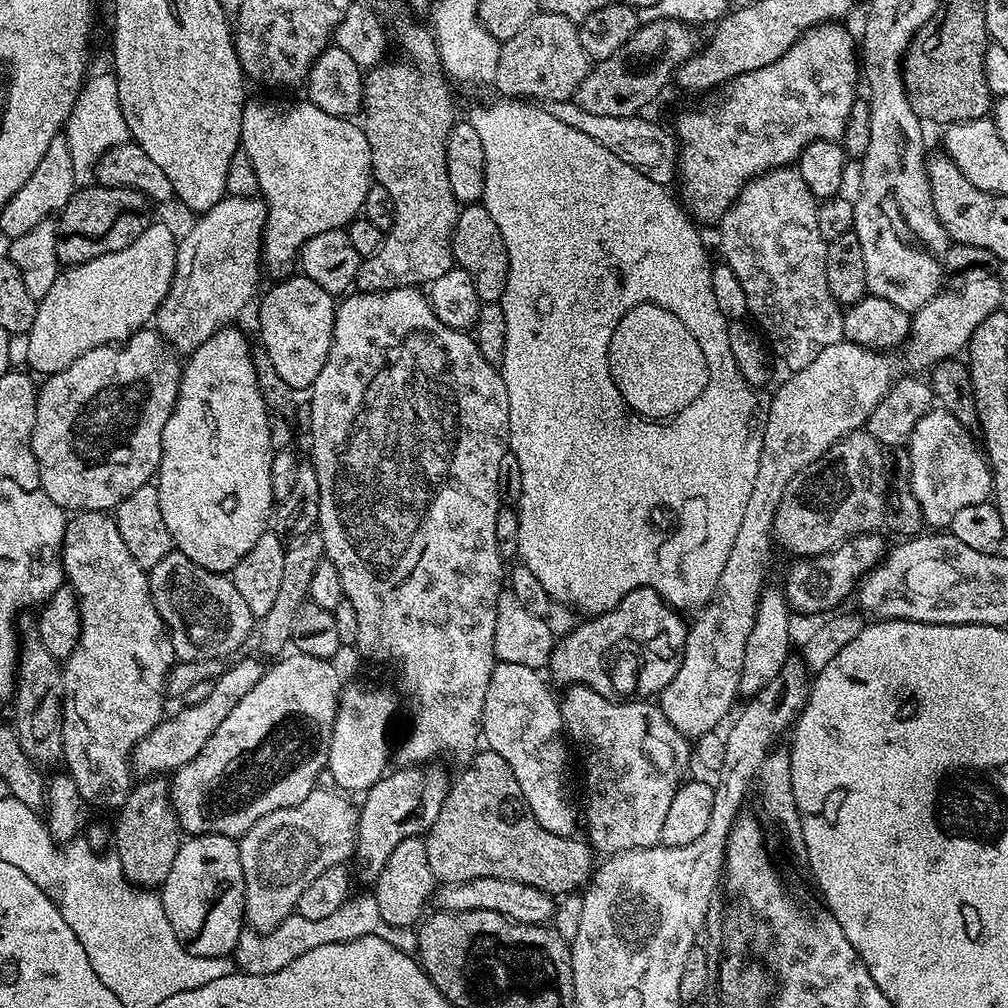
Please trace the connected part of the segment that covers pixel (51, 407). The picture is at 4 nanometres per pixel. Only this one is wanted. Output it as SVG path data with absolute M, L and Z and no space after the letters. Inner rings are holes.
M145 326L140 331L129 336L123 343L104 344L101 348L86 350L82 358L78 358L66 370L56 372L47 377L39 385L36 394L36 417L34 418L34 430L32 431L32 449L34 458L38 458L38 470L40 471L40 488L54 501L59 508L67 510L69 513L76 514L81 510L86 512L104 512L105 510L115 509L116 505L121 504L138 486L149 483L157 475L162 458L162 430L170 418L170 414L176 405L178 390L180 389L180 377L182 375L181 361L176 361L177 353L173 345L169 344L159 332L151 327Z

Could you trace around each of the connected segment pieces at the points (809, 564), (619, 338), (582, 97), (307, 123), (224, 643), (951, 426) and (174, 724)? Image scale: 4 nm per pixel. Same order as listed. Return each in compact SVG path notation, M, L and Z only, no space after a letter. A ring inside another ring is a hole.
M868 532L864 536L854 536L821 556L797 559L796 568L789 570L782 591L793 609L821 608L824 614L831 613L832 607L834 610L839 609L839 604L855 593L857 581L863 580L864 575L875 568L885 555L886 547L884 548L884 540L880 534Z
M639 304L619 320L608 347L608 365L623 400L644 419L671 419L708 385L708 363L697 339L680 317L657 304Z
M649 20L643 26L637 28L635 34L617 50L610 54L610 58L597 60L591 65L586 78L578 86L574 97L576 104L582 106L590 114L606 114L607 116L635 116L643 113L644 107L667 86L675 77L677 68L687 58L697 51L696 40L692 37L693 29L682 23L681 20Z
M307 99L301 100L252 100L242 110L242 134L240 146L254 162L258 174L259 195L268 205L268 221L264 227L262 264L272 278L287 278L293 275L300 248L314 234L326 230L344 228L361 215L366 194L374 183L370 146L359 123L351 119L326 114Z
M173 550L162 558L148 572L148 585L152 591L152 601L168 627L172 645L176 651L177 661L186 660L224 660L231 652L236 652L254 632L254 617L250 606L242 599L242 594L234 586L234 582L224 574L211 572L186 558L186 554Z
M933 410L928 412L922 419L920 419L914 426L912 431L912 438L906 445L906 455L908 458L908 473L910 474L910 482L914 490L914 498L918 498L918 506L924 515L925 525L932 530L944 530L949 527L954 518L954 514L958 514L958 510L963 510L965 506L978 506L985 503L992 496L992 470L988 466L987 459L982 451L981 445L972 441L973 433L967 428L963 428L958 421L950 415L949 412L943 410Z
M252 656L238 661L233 668L231 665L213 683L210 698L202 698L202 702L181 707L181 712L176 712L173 716L171 713L161 720L157 728L150 730L146 738L142 738L134 745L132 748L133 773L140 778L151 778L157 774L175 773L177 768L186 766L186 762L193 760L202 750L202 746L210 742L214 730L222 726L230 710L234 710L234 706L238 706L238 702L242 702L242 698L246 698L246 694L250 694L254 686L258 686L265 671L265 665L260 665Z

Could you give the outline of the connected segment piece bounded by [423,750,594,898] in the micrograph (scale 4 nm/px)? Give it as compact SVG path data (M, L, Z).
M480 750L468 762L464 773L457 780L455 777L451 781L446 798L442 802L442 810L438 810L434 826L430 826L423 837L426 862L430 862L433 881L446 885L470 882L474 878L506 878L522 882L526 886L534 886L556 898L583 889L591 880L594 871L593 849L583 839L580 841L572 836L548 833L538 824L522 794L522 786L518 786L518 778L514 778L510 762L506 762L502 754Z

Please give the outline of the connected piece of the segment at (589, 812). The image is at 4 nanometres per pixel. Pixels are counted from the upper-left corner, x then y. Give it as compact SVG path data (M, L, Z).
M572 684L567 689L568 692L564 698L559 701L561 710L561 722L563 731L567 739L580 751L580 760L584 763L584 792L588 797L584 800L584 812L582 808L582 820L588 823L588 836L586 840L597 853L611 854L613 852L625 852L635 848L654 848L660 844L660 835L662 834L662 825L666 823L666 813L670 811L670 802L674 802L674 794L681 786L684 767L690 764L690 740L684 736L671 722L666 718L666 714L655 703L649 702L644 698L617 698L611 700L594 690L590 690L585 684Z

